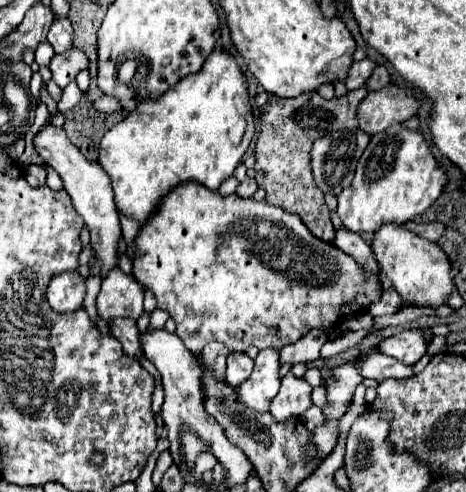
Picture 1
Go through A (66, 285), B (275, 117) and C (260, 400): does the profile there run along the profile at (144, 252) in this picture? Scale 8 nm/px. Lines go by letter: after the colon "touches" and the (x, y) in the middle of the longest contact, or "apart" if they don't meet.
A: apart
B: touches (301, 221)
C: touches (270, 348)

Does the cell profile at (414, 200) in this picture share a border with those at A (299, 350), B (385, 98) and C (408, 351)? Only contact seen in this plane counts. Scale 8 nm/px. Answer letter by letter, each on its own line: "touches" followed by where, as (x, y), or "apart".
A: apart
B: touches (386, 129)
C: apart

